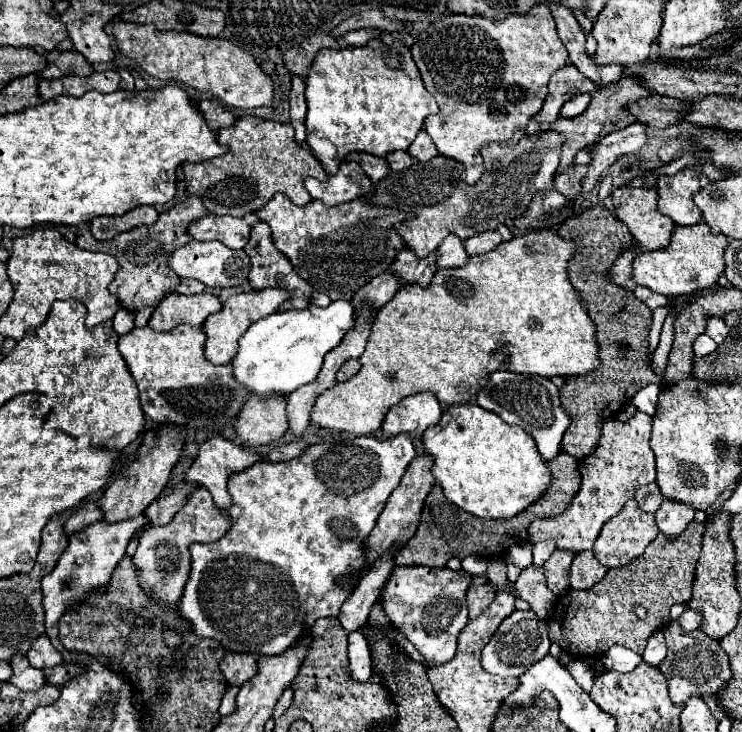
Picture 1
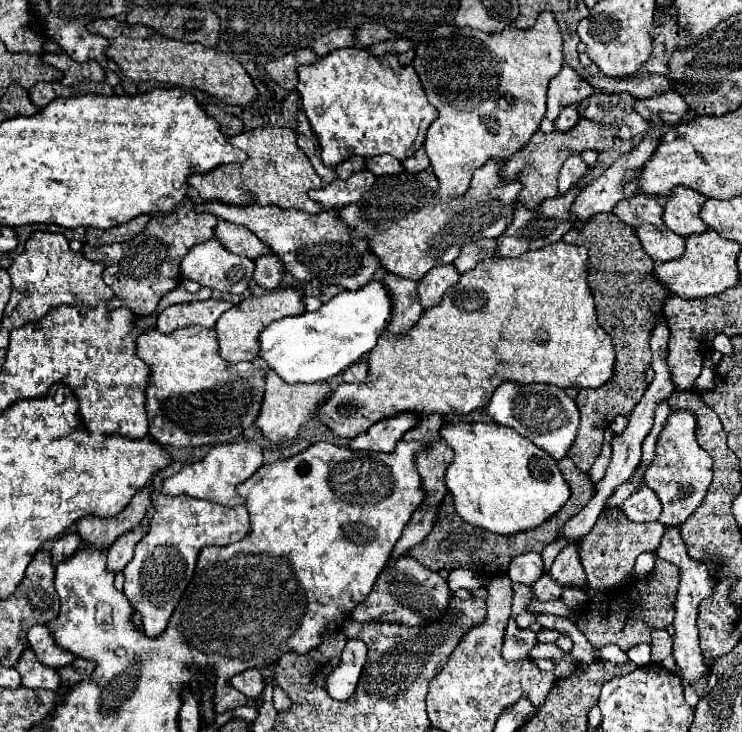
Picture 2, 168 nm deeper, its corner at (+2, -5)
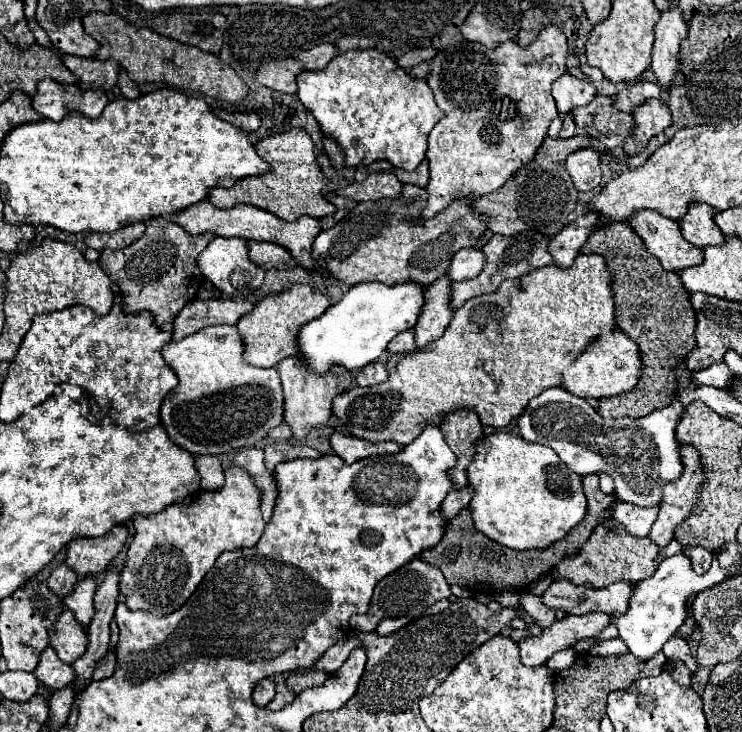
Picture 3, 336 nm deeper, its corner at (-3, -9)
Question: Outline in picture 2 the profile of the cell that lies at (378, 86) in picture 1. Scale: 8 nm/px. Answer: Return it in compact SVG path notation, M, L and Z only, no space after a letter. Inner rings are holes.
M351 46L333 50L319 62L297 68L297 72L301 106L317 136L321 160L329 168L351 156L391 154L405 160L423 146L427 128L437 118L413 66L401 66L393 54L383 54L379 60L365 48Z

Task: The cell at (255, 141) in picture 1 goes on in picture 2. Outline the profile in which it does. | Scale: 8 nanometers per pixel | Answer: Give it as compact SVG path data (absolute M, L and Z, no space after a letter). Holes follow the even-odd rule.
M255 128L241 132L229 140L235 148L247 152L247 160L243 164L219 166L207 174L191 174L187 184L193 186L205 202L225 202L233 206L269 206L275 204L279 208L295 208L309 214L317 214L321 206L313 202L307 192L311 188L321 188L323 182L315 174L309 158L297 148L297 136L291 128Z

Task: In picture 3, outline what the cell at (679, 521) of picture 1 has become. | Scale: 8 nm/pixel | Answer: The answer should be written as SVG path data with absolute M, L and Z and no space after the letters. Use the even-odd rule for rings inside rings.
M694 546L694 548L684 548L684 552L690 556L690 560L692 560L692 568L694 568L696 574L704 574L704 572L708 572L710 562L712 562L712 558L714 558L714 554L712 554L710 550Z

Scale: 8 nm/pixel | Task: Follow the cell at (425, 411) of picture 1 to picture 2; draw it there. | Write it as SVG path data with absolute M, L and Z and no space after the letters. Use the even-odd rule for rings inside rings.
M417 412L411 414L397 414L385 418L369 428L369 432L353 438L349 448L353 450L377 450L377 452L393 452L397 442L403 438L407 430L411 430L419 420Z

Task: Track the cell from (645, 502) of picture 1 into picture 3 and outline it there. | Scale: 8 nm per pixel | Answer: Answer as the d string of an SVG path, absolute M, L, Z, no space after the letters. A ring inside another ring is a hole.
M618 502L614 506L614 514L612 518L618 520L632 536L648 536L654 520L658 516L658 508L640 508L640 506L632 506L632 504L624 504Z

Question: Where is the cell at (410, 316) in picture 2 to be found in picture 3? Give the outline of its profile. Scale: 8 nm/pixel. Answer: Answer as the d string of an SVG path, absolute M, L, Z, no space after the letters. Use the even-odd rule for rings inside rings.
M414 330L402 332L402 336L396 336L396 338L388 344L388 352L390 352L390 354L408 354L408 352L414 352L414 350L416 350Z

